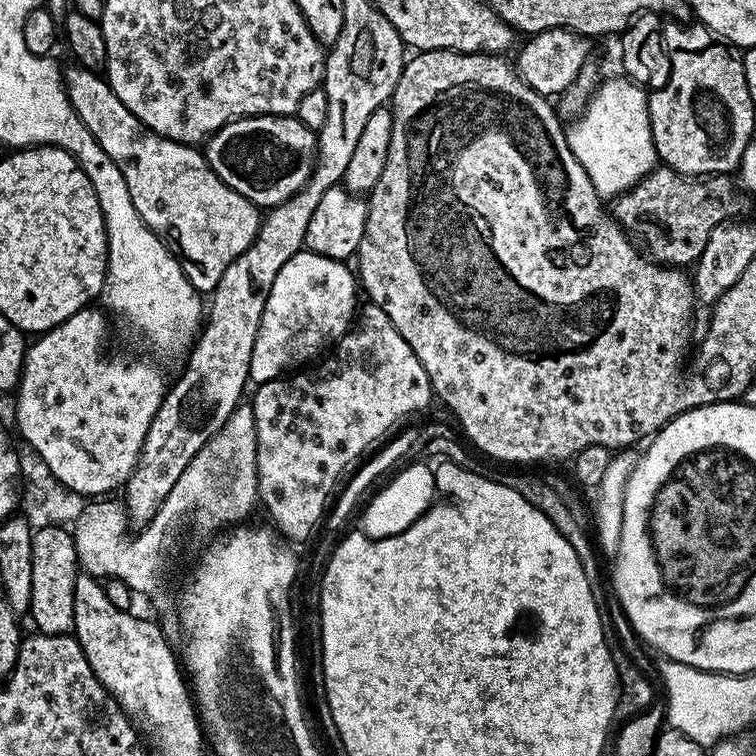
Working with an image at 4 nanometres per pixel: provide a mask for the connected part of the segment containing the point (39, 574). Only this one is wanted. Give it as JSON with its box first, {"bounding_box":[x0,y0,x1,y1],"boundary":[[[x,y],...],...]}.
{"bounding_box":[31,525,78,635],"boundary":[[[61,525],[46,526],[33,531],[34,542],[34,587],[31,588],[32,610],[35,631],[42,634],[69,635],[75,626],[74,592],[78,575],[76,547],[71,531]]]}

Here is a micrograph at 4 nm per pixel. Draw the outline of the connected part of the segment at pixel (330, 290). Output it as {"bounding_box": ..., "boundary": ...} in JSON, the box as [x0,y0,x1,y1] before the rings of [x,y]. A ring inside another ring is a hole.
{"bounding_box":[250,250,358,385],"boundary":[[[301,250],[290,258],[290,262],[286,262],[286,266],[282,266],[282,270],[278,270],[278,278],[274,278],[274,286],[270,286],[270,298],[266,298],[266,310],[250,354],[250,380],[253,385],[278,380],[315,361],[333,341],[344,335],[344,319],[348,315],[351,317],[358,308],[355,300],[358,284],[353,273],[352,276],[348,273],[348,267],[347,263],[339,260]],[[311,280],[316,283],[312,292],[308,289]]]}

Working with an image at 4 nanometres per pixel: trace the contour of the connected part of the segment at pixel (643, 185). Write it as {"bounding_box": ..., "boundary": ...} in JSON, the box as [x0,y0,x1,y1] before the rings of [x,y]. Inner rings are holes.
{"bounding_box":[610,166,737,266],"boundary":[[[657,166],[633,188],[615,197],[610,211],[620,227],[657,264],[665,266],[695,265],[710,242],[710,230],[724,223],[736,208],[737,185],[728,174],[718,176],[684,176],[673,168]]]}

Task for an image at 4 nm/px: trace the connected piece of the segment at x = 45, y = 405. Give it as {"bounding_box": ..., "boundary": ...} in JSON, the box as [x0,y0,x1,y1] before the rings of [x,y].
{"bounding_box":[15,306,166,498],"boundary":[[[96,306],[78,310],[66,322],[49,332],[37,335],[27,345],[24,368],[15,389],[16,424],[19,439],[41,455],[49,472],[70,491],[85,498],[104,498],[128,483],[130,474],[138,462],[146,430],[158,414],[166,391],[164,372],[156,364],[140,356],[123,356],[120,352],[108,352],[104,339],[108,336],[109,317]]]}

